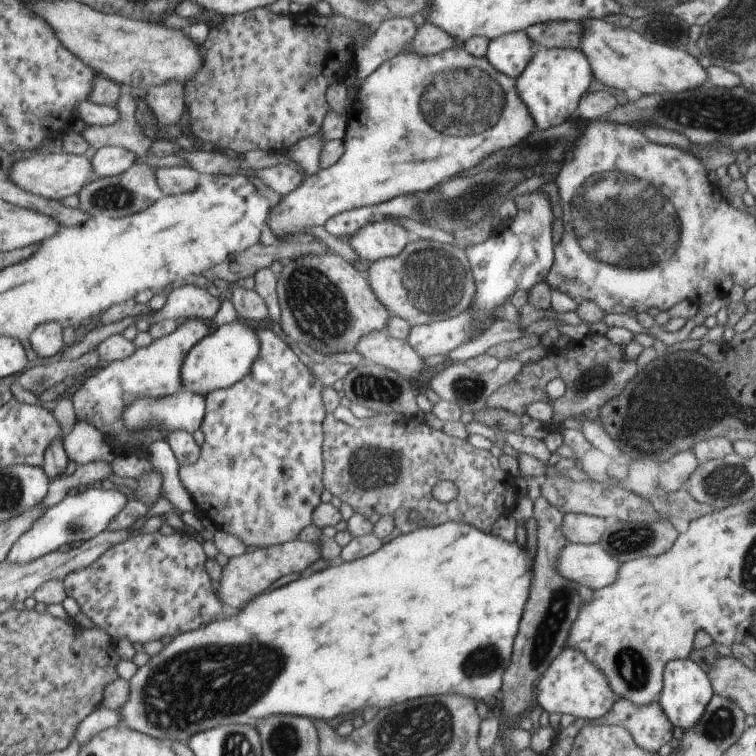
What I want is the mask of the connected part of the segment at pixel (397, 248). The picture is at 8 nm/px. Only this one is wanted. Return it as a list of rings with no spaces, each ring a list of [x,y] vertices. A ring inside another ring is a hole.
[[[391,221],[366,224],[348,238],[350,255],[357,254],[368,265],[374,260],[397,256],[414,239],[403,227]]]

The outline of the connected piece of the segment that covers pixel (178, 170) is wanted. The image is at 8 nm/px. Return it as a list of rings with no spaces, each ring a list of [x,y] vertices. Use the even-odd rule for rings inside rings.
[[[173,166],[171,168],[155,167],[155,180],[162,189],[163,195],[185,194],[195,190],[200,175],[187,166]]]

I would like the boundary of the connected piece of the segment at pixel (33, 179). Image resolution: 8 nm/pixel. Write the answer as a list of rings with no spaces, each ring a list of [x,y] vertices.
[[[72,153],[35,154],[27,160],[16,160],[11,170],[11,180],[23,190],[33,192],[47,200],[61,200],[73,194],[78,195],[87,184],[97,178],[92,159]]]

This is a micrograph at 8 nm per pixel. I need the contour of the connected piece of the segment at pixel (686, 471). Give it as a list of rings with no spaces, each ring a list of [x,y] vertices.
[[[685,450],[673,455],[658,467],[658,484],[666,492],[673,492],[685,486],[686,480],[697,468],[698,462],[693,451]]]

